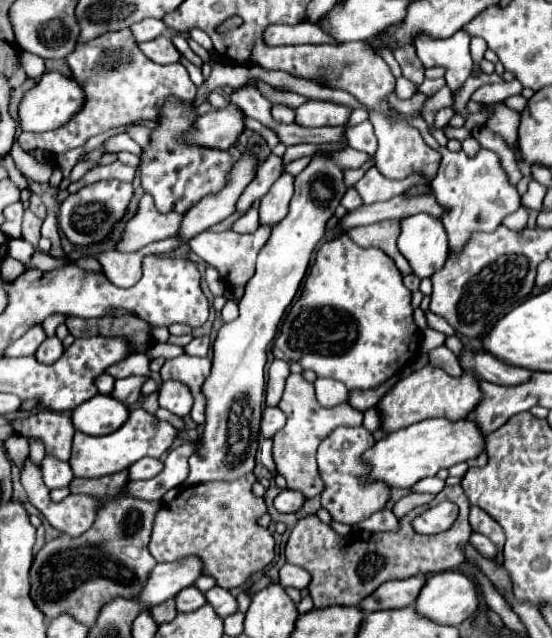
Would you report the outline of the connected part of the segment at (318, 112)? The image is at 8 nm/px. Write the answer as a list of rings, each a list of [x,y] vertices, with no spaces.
[[[309,100],[295,110],[295,124],[317,128],[317,126],[345,126],[349,120],[351,108],[323,102],[323,100]]]

